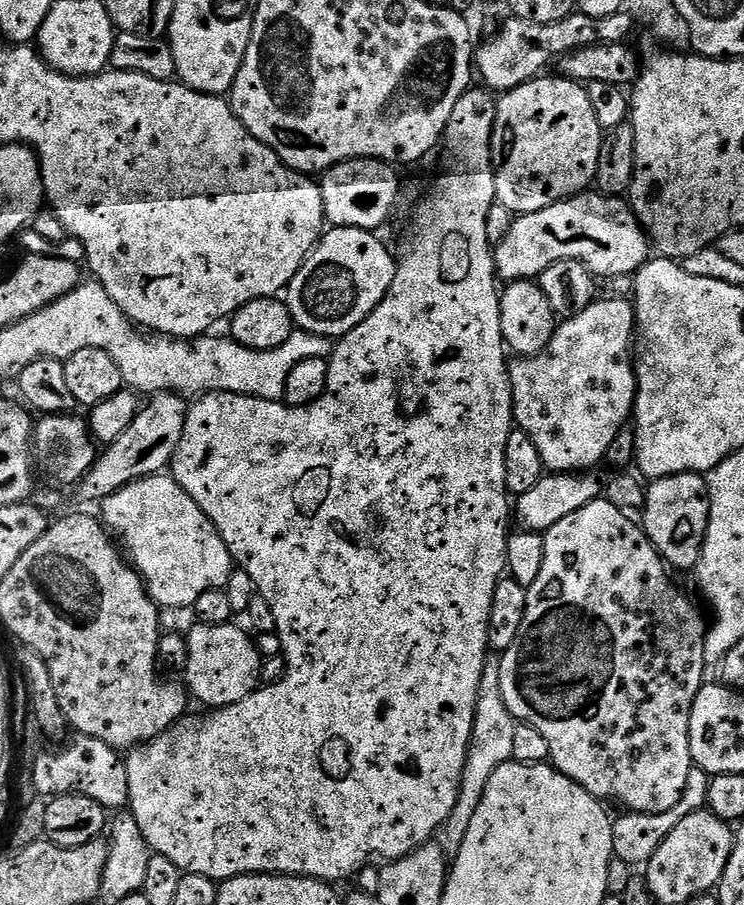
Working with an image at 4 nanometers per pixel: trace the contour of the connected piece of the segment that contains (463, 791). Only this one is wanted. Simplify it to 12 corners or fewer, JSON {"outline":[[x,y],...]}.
{"outline":[[484,660],[458,802],[438,843],[449,861],[498,766],[517,721],[502,698],[502,662]]}

